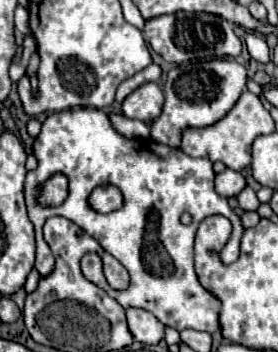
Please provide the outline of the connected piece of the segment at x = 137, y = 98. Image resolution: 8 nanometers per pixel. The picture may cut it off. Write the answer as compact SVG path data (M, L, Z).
M143 83L123 101L123 115L139 121L155 121L161 115L163 91L157 83Z

